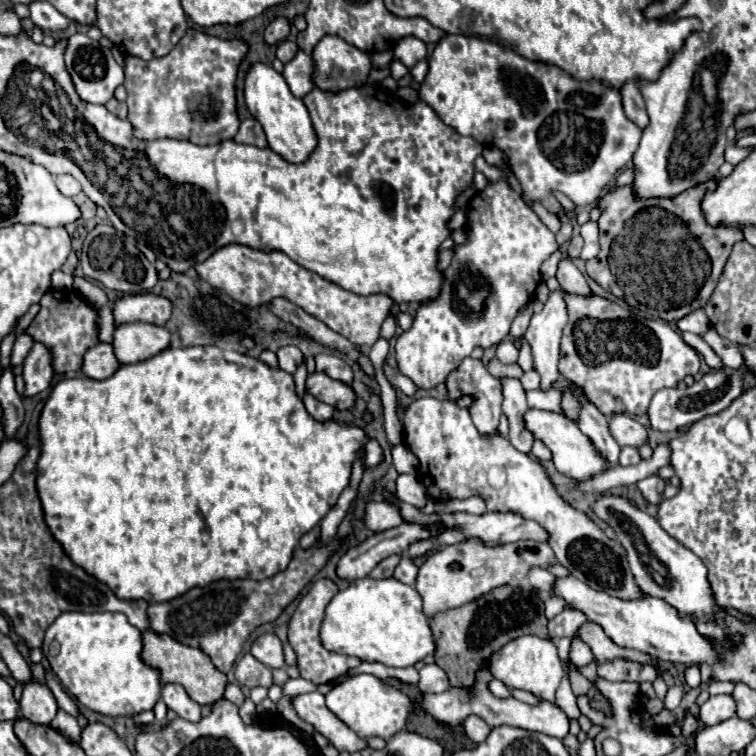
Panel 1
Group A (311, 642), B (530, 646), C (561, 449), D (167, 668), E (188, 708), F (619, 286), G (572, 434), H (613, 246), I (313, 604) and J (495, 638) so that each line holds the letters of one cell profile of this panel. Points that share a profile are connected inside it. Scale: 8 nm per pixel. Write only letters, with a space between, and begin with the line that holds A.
A I
B
C G
D
E
F H
J

